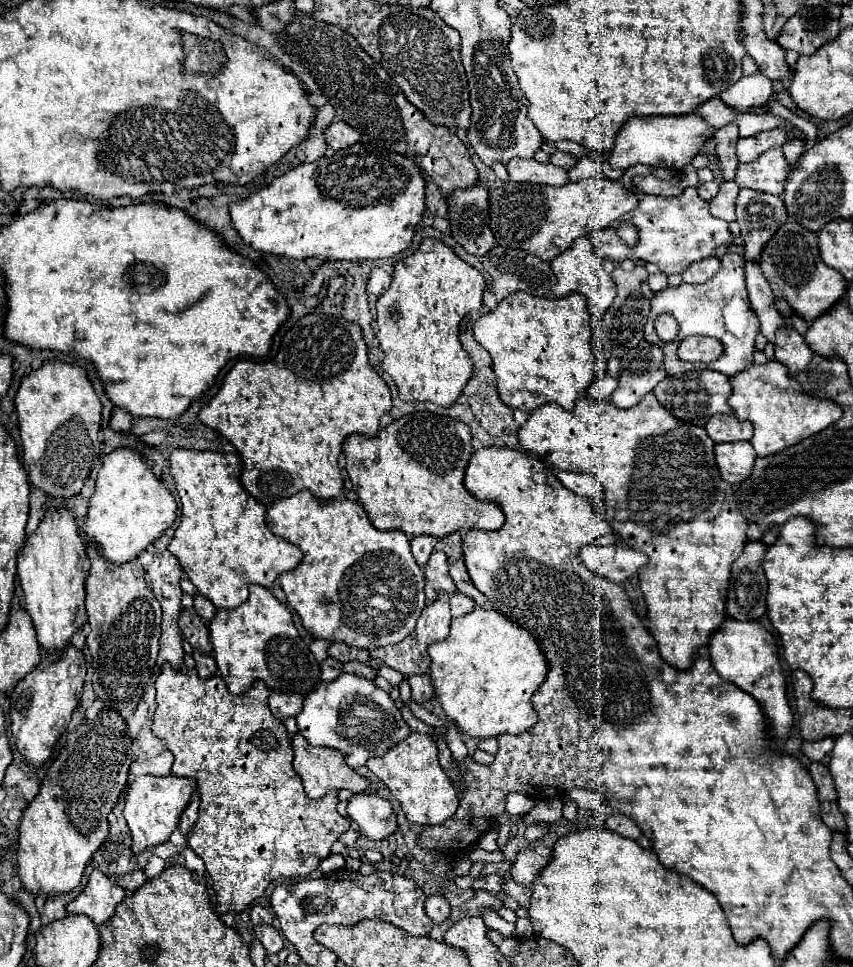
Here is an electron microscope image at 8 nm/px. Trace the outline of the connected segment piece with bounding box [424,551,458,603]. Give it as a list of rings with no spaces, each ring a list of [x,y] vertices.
[[[434,551],[428,565],[424,567],[424,575],[426,575],[426,597],[428,601],[436,601],[438,593],[436,591],[444,591],[448,595],[456,593],[456,585],[448,573],[448,559],[446,555],[442,555],[440,551]]]

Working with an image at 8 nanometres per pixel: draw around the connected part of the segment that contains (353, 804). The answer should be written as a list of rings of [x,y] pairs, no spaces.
[[[372,793],[352,795],[348,799],[348,815],[372,841],[388,839],[398,829],[390,801]]]

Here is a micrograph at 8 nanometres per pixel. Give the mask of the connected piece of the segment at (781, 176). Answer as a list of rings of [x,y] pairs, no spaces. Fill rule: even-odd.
[[[770,149],[752,163],[740,163],[734,179],[740,189],[754,189],[760,193],[782,195],[786,175],[788,175],[788,163],[782,151]]]

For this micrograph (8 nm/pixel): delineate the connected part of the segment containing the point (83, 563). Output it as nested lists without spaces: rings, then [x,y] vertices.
[[[50,507],[38,529],[26,537],[24,547],[18,553],[18,577],[24,589],[26,611],[34,621],[42,649],[60,651],[86,623],[84,581],[88,571],[90,561],[74,513],[66,507]]]

